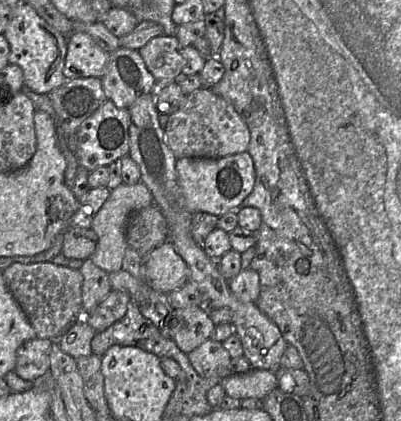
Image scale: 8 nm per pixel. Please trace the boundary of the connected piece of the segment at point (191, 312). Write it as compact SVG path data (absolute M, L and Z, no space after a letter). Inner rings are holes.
M200 307L174 309L171 338L187 355L208 340L214 328L214 323Z

